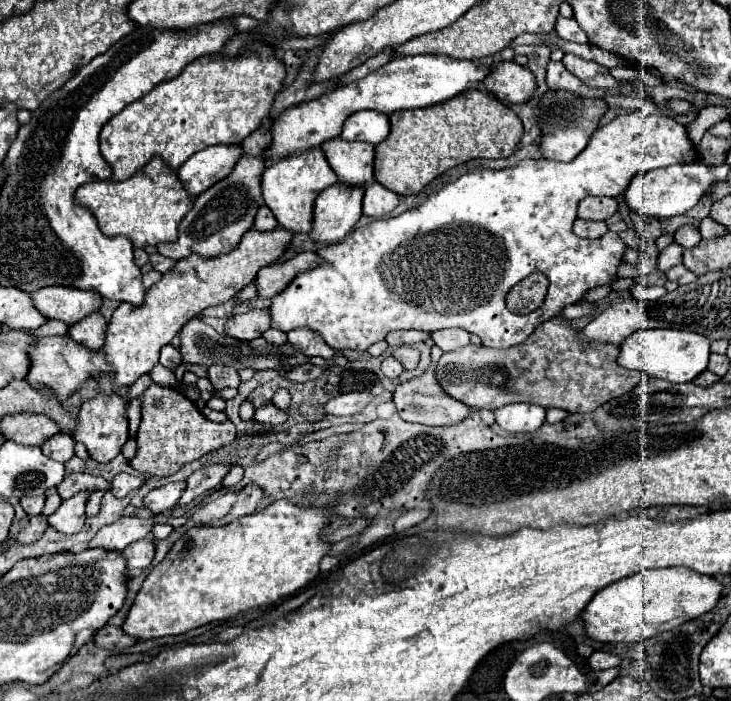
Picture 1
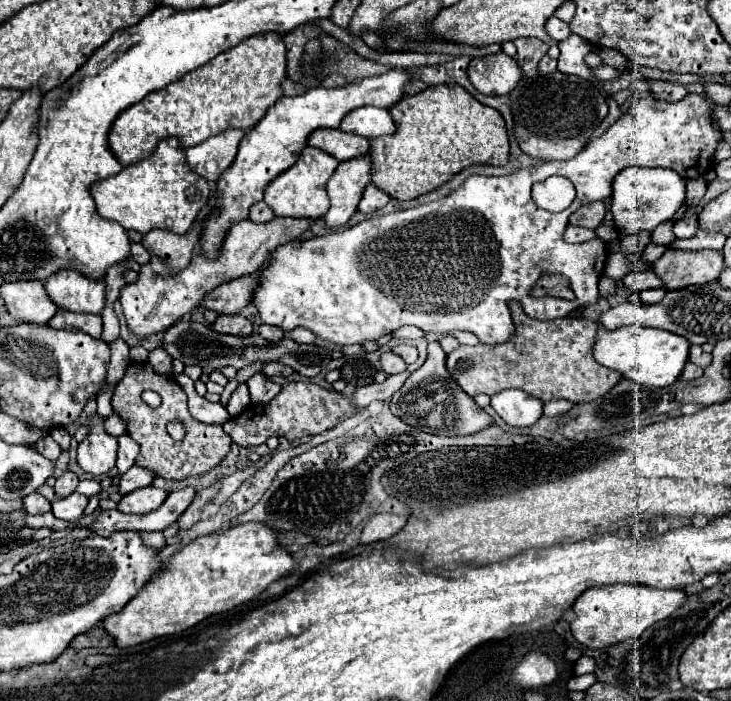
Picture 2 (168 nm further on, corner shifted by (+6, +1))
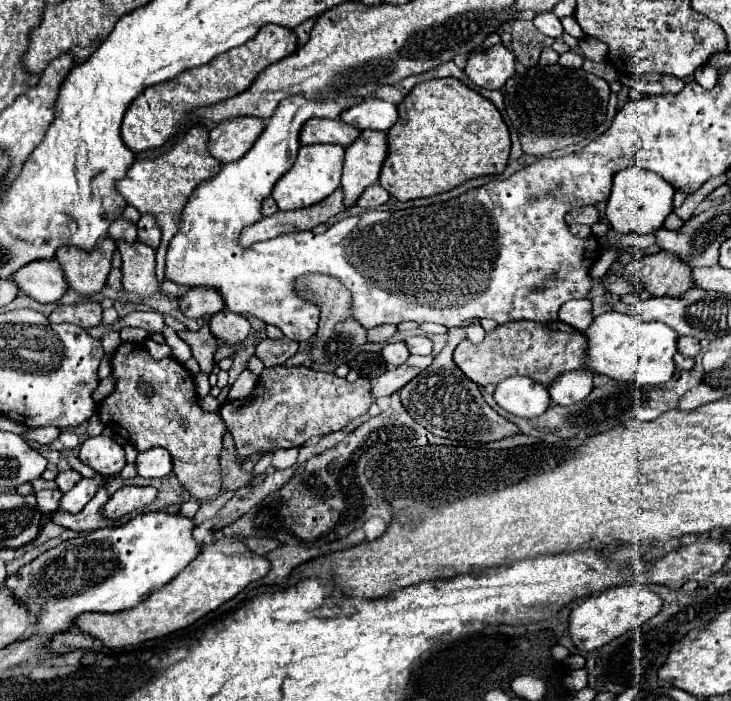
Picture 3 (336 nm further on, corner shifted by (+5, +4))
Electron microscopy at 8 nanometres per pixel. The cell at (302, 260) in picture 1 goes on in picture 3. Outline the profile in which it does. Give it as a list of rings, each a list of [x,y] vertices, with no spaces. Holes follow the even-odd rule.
[[[192,288],[184,296],[180,296],[180,310],[188,318],[202,318],[222,312],[224,302],[212,288]]]

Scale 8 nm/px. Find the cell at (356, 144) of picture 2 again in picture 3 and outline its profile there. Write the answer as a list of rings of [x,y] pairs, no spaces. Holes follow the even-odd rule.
[[[312,118],[300,130],[300,144],[340,144],[350,146],[358,138],[358,130],[348,126],[340,118],[326,120],[326,118]]]

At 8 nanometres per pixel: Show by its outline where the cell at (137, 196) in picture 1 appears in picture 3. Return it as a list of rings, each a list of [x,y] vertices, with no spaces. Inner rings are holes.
[[[202,124],[192,126],[174,146],[172,150],[168,150],[166,154],[154,158],[154,160],[140,160],[134,162],[128,170],[130,170],[130,178],[122,178],[116,188],[118,192],[128,200],[128,204],[136,206],[140,210],[140,214],[154,214],[158,220],[158,226],[162,233],[161,243],[156,250],[156,277],[160,284],[165,278],[165,258],[168,248],[168,242],[172,240],[172,236],[178,232],[180,226],[180,216],[184,206],[188,204],[194,188],[216,176],[222,168],[222,162],[216,160],[214,156],[210,158],[208,152],[208,134],[210,130]]]

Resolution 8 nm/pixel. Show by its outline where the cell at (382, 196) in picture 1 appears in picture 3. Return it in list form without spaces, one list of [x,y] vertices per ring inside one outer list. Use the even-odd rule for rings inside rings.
[[[374,184],[374,186],[370,186],[370,188],[358,198],[356,204],[358,204],[360,208],[364,208],[364,210],[370,210],[370,208],[378,208],[378,206],[386,204],[388,198],[390,198],[390,194],[388,194],[380,184]]]

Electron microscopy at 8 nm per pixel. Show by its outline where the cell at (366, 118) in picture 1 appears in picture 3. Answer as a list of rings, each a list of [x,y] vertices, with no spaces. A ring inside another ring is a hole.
[[[364,98],[362,102],[346,108],[340,118],[358,130],[390,130],[398,118],[398,112],[392,102],[380,98]]]

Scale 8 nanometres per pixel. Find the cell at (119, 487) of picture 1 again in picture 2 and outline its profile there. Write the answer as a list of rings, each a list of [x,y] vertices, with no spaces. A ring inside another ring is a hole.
[[[133,465],[125,475],[121,475],[121,479],[119,479],[119,493],[121,495],[127,495],[127,493],[131,493],[135,489],[147,487],[147,485],[151,485],[153,477],[155,477],[153,473],[141,471],[141,467],[135,467]]]

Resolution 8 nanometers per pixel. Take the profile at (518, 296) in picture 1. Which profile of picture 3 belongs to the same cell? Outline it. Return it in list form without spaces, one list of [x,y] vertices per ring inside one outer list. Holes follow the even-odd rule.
[[[512,322],[486,334],[484,342],[472,344],[462,340],[454,350],[456,366],[476,384],[498,384],[510,376],[528,376],[534,382],[550,386],[550,382],[564,372],[586,368],[586,338],[576,328],[564,322]]]

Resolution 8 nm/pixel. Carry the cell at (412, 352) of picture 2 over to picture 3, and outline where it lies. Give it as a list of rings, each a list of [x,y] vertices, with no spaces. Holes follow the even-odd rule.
[[[414,334],[414,336],[406,338],[406,344],[408,344],[410,354],[422,354],[422,356],[430,354],[434,348],[434,342],[424,334]]]

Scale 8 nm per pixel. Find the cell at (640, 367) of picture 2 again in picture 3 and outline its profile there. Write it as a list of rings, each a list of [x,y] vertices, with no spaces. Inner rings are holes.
[[[606,312],[594,318],[594,322],[584,330],[588,348],[588,368],[596,374],[604,374],[618,382],[636,382],[658,386],[666,384],[674,374],[674,354],[678,334],[662,322],[644,322],[632,314]]]

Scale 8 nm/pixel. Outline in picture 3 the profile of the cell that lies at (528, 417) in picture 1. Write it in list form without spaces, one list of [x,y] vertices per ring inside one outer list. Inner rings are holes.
[[[510,376],[496,386],[494,400],[514,416],[534,418],[548,408],[550,394],[546,386],[530,380],[528,376]]]

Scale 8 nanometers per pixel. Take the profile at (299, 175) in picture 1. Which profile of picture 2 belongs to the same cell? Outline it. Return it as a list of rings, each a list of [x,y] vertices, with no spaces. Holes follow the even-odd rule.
[[[305,147],[293,167],[279,173],[277,179],[273,179],[265,187],[263,201],[271,207],[271,211],[277,217],[297,217],[297,219],[321,219],[329,209],[329,199],[325,193],[325,183],[331,177],[331,173],[337,169],[339,161],[335,157],[329,157],[325,151],[319,151],[315,147]]]

